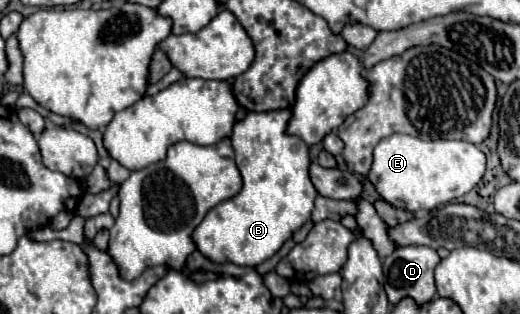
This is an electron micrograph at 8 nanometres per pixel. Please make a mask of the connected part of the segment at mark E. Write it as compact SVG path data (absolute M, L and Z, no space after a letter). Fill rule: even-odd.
M394 133L374 147L374 161L368 179L386 203L416 213L420 209L436 209L466 195L478 185L484 169L484 153L468 141L422 141L412 135Z

